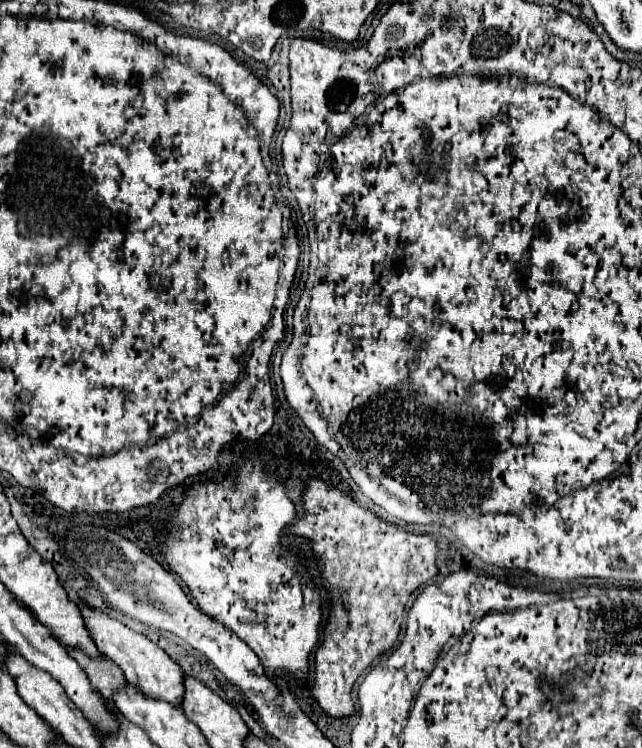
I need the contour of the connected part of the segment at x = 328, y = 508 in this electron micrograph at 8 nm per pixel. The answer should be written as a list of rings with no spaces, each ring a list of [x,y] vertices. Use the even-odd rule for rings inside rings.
[[[318,480],[308,482],[308,490],[304,494],[304,516],[296,520],[290,530],[296,536],[312,540],[312,550],[324,564],[324,574],[330,576],[332,592],[332,614],[324,632],[324,644],[316,650],[316,678],[310,694],[330,716],[350,716],[354,712],[350,690],[356,678],[380,652],[390,648],[390,642],[396,642],[408,596],[436,578],[436,541],[429,534],[412,534],[380,520],[370,510],[360,508],[348,496],[340,494],[340,490]]]

